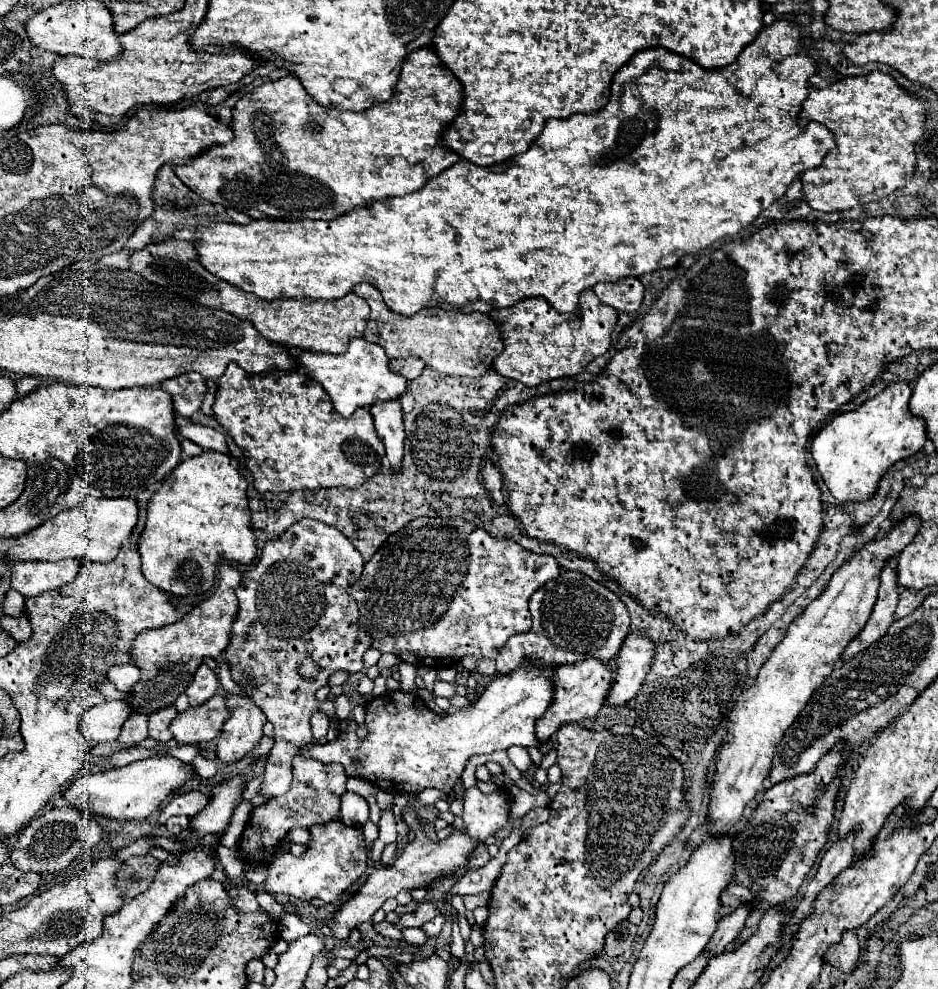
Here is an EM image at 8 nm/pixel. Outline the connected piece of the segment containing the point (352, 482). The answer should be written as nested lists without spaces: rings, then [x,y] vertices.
[[[230,363],[224,375],[216,381],[216,399],[212,405],[216,421],[228,431],[236,445],[246,455],[246,469],[254,477],[254,487],[264,493],[320,489],[320,487],[360,487],[378,473],[384,457],[384,445],[374,431],[374,421],[368,409],[356,409],[350,419],[340,417],[322,385],[310,381],[300,371],[270,371],[252,375]]]

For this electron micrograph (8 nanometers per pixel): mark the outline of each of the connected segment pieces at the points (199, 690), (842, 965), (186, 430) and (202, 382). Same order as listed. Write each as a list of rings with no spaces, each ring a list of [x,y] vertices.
[[[202,663],[198,667],[196,675],[194,675],[194,681],[186,689],[190,705],[198,707],[198,705],[206,703],[210,697],[216,695],[216,691],[218,691],[218,677],[216,677],[216,673],[208,665]]]
[[[846,931],[842,935],[842,941],[838,945],[832,945],[826,953],[826,961],[844,971],[844,973],[852,973],[858,965],[858,955],[860,955],[860,947],[858,947],[858,939],[854,931]]]
[[[188,423],[188,425],[182,425],[180,429],[180,435],[184,439],[190,439],[192,443],[200,445],[204,451],[218,451],[218,453],[228,453],[228,445],[226,445],[226,439],[222,433],[210,429],[210,427],[204,427],[204,425],[196,425],[196,423]]]
[[[186,373],[176,379],[164,381],[162,389],[172,395],[176,413],[190,419],[196,411],[200,411],[206,395],[206,379],[196,373]]]

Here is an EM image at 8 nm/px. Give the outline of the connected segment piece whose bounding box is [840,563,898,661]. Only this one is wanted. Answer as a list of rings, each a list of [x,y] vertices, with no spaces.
[[[886,563],[880,575],[880,593],[878,601],[872,609],[872,615],[868,619],[868,625],[850,641],[850,645],[842,651],[842,661],[848,661],[850,657],[858,655],[862,649],[868,649],[872,643],[876,643],[888,627],[894,623],[894,611],[898,603],[898,581],[896,581],[896,571],[892,569],[892,563]]]

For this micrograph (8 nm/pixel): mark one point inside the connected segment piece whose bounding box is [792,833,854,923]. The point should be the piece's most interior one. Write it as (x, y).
(837, 858)

